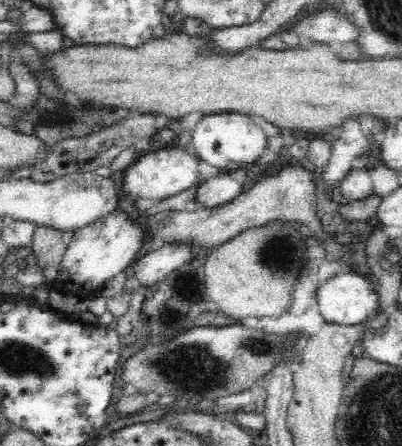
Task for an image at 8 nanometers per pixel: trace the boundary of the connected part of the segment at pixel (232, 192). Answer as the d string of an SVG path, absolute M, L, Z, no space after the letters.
M221 173L198 185L192 206L212 209L234 201L243 192L244 189L232 179L230 173Z

